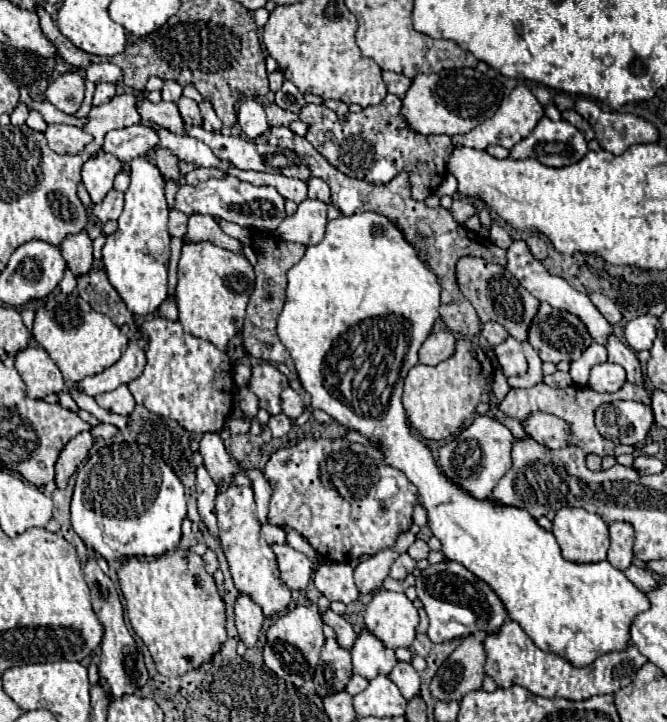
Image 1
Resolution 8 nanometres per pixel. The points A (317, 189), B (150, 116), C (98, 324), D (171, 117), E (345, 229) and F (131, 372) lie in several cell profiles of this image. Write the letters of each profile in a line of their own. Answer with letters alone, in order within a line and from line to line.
A
B D
C
E
F

